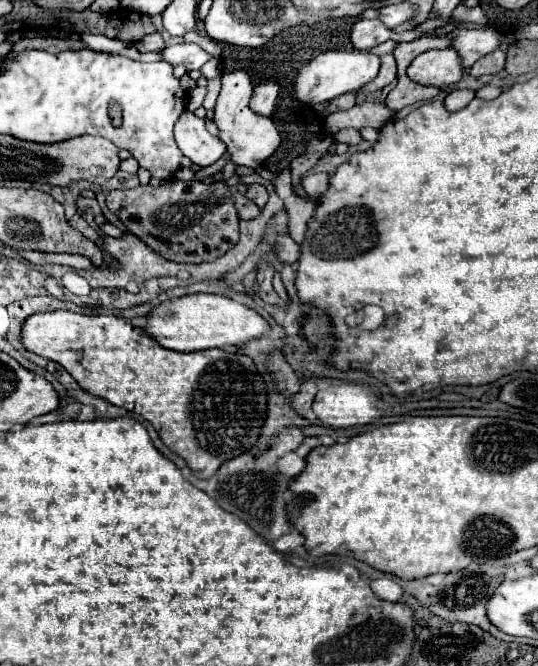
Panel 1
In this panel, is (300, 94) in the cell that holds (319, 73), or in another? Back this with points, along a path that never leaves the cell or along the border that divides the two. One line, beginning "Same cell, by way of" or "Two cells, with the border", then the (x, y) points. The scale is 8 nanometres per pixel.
Same cell, by way of (310, 73)

